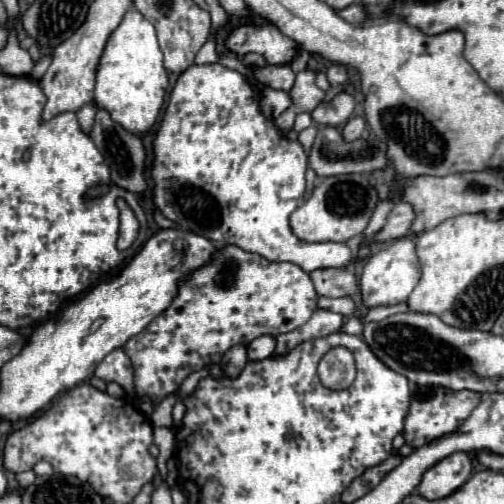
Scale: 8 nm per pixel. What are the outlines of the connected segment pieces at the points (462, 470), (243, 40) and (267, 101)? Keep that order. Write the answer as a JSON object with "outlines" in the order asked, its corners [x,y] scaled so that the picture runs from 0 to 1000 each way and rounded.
{"outlines":[[[[909,895],[905,903],[889,903],[885,911],[877,911],[877,919],[845,935],[825,974],[853,994],[877,990],[913,970],[933,950],[933,942],[937,942],[937,911],[929,899]]],[[[500,46],[472,50],[448,73],[444,89],[472,113],[512,105],[528,117],[528,129],[571,129],[595,101],[595,89],[583,77],[560,69],[540,46],[524,46],[516,54]]],[[[528,173],[524,177],[524,192],[516,200],[516,212],[520,212],[520,224],[532,232],[532,236],[548,236],[552,228],[560,228],[571,212],[575,212],[575,188],[567,181],[552,181],[552,177],[536,177]]]]}

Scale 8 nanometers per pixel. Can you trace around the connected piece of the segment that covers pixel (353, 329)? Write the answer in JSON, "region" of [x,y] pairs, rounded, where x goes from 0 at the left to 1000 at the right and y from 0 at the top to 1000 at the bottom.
{"region":[[[694,629],[683,645],[679,645],[679,657],[683,661],[694,661],[694,665],[718,665],[722,661],[722,637],[714,629]]]}

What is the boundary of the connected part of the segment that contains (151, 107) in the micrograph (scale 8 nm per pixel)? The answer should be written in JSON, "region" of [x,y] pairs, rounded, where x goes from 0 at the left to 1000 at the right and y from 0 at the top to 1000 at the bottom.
{"region":[[[258,18],[246,42],[218,69],[210,97],[202,105],[190,145],[187,208],[190,216],[214,220],[218,232],[250,260],[282,268],[306,252],[325,208],[329,181],[333,141],[325,137],[325,113],[313,93],[306,50],[294,38],[286,38],[282,26]]]}

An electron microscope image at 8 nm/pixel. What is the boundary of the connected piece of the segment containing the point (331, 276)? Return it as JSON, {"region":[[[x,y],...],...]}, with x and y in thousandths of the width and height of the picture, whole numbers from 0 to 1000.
{"region":[[[687,530],[687,538],[623,538],[615,546],[623,569],[635,589],[690,589],[714,577],[702,530]]]}

